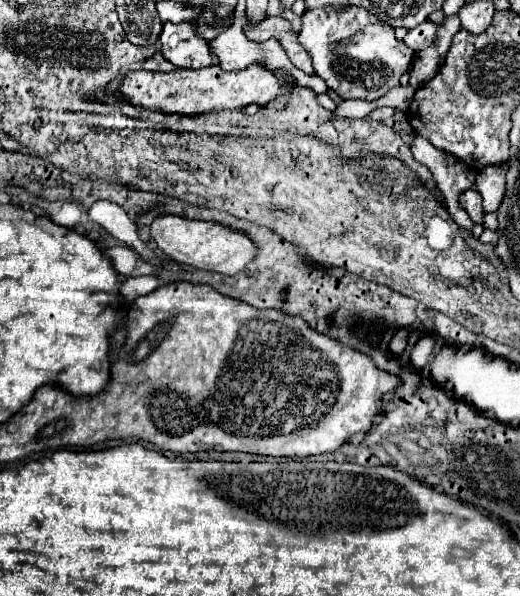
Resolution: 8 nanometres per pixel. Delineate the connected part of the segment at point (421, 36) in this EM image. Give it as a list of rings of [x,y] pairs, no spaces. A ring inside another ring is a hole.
[[[425,20],[423,24],[415,26],[413,30],[407,32],[407,36],[403,38],[403,42],[413,50],[413,52],[419,52],[419,50],[425,50],[427,46],[431,46],[435,42],[435,32],[437,32],[437,24]]]

